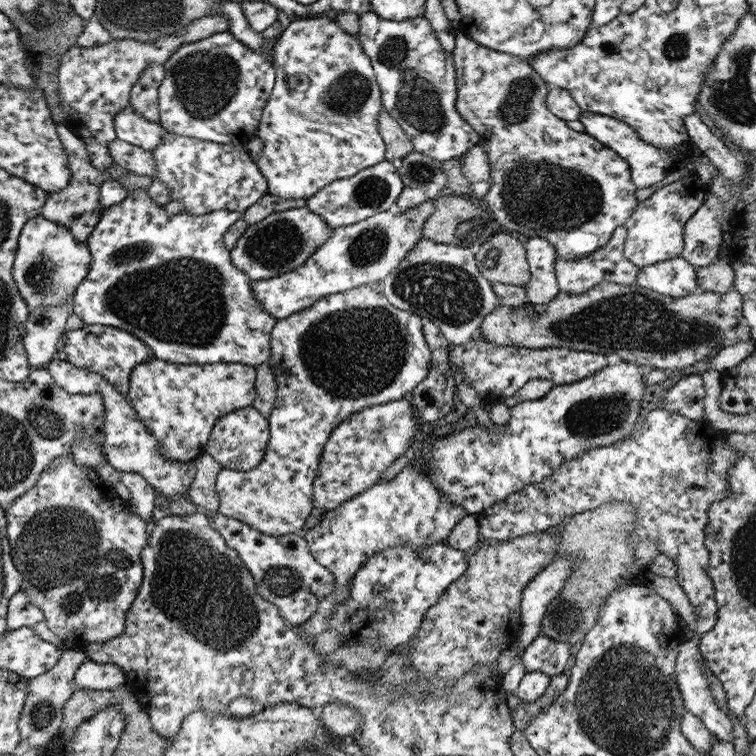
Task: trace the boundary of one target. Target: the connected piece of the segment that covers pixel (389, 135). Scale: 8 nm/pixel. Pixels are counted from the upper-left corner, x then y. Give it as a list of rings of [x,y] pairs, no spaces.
[[[384,108],[378,116],[379,133],[386,146],[386,159],[390,163],[397,163],[414,151],[408,136],[400,125]]]

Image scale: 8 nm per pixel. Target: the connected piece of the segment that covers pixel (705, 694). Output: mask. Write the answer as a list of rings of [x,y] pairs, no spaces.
[[[698,637],[692,640],[686,640],[679,647],[676,663],[674,664],[674,674],[676,674],[676,683],[678,684],[681,698],[685,704],[686,711],[690,711],[693,715],[699,716],[704,726],[712,733],[714,740],[718,743],[724,741],[733,741],[733,726],[727,714],[713,702],[711,691],[709,690],[709,676],[703,671],[699,663],[702,658],[699,652]]]

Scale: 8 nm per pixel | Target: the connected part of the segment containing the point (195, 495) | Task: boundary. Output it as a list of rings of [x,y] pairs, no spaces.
[[[207,452],[198,456],[194,462],[197,471],[186,497],[192,503],[203,506],[216,514],[220,501],[215,489],[215,482],[216,475],[218,475],[222,466]]]

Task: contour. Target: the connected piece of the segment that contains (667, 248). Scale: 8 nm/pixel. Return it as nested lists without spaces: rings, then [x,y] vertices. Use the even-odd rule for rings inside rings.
[[[698,176],[682,178],[653,192],[650,198],[638,203],[636,211],[626,220],[624,256],[640,268],[680,256],[684,249],[682,232],[685,224],[697,214],[704,198],[706,189]]]

